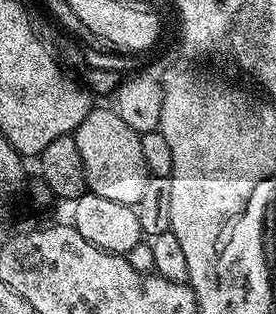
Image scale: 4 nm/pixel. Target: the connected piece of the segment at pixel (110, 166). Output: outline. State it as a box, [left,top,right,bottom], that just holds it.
[73,107,149,206]

